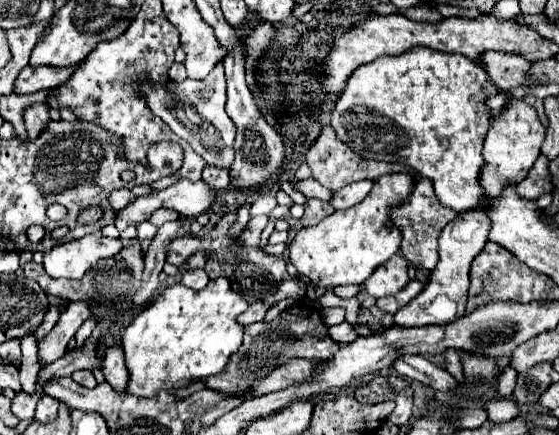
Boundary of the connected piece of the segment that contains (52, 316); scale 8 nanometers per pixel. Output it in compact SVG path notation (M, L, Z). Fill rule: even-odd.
M59 299L61 303L59 305L49 305L49 309L47 309L47 313L45 313L45 319L43 319L43 323L39 325L39 331L35 331L35 339L37 339L37 343L39 343L39 339L43 339L43 335L47 335L47 331L51 331L51 327L55 327L55 323L59 321L59 315L61 315L61 311L65 309L65 305L67 305L67 299Z

